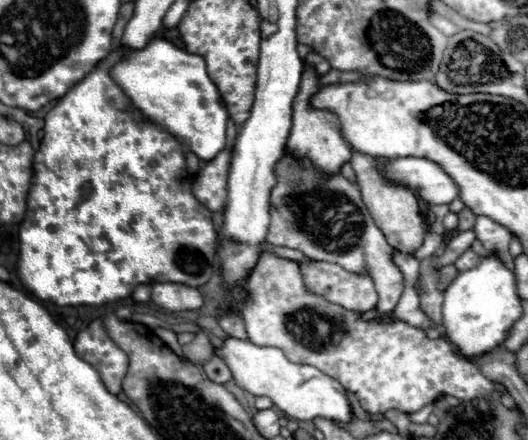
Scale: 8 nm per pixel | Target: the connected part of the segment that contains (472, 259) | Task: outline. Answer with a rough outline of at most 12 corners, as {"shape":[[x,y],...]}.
{"shape":[[468,249],[454,265],[458,271],[476,267],[482,259]]}

